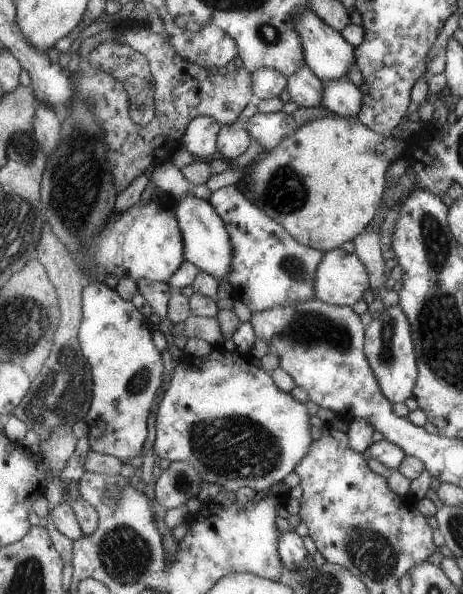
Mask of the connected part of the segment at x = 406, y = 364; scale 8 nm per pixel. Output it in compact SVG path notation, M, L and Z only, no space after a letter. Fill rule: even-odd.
M400 306L384 308L380 317L370 320L365 333L365 355L380 384L382 395L391 404L412 396L417 381L417 356L409 320Z

